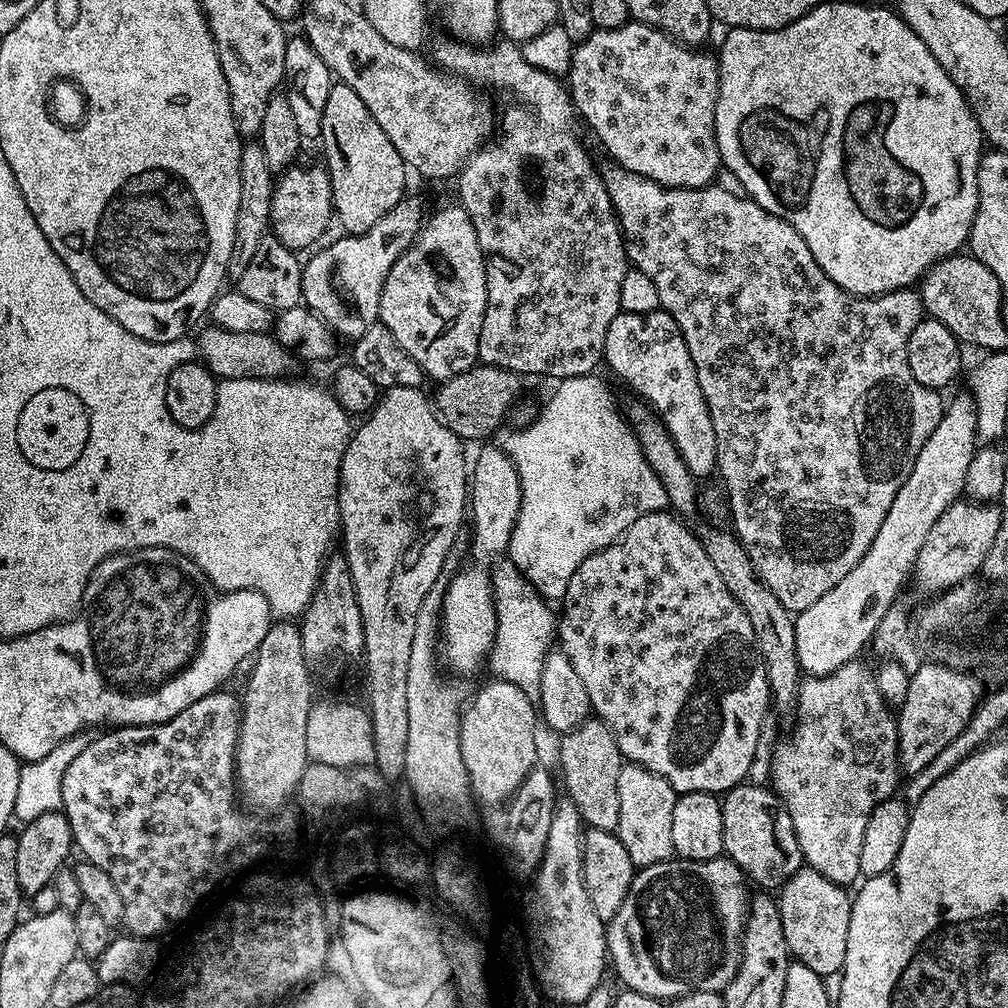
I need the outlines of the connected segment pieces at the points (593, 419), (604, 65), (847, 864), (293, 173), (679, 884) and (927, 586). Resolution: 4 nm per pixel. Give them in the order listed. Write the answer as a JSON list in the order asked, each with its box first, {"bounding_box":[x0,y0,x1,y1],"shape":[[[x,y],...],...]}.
[{"bounding_box":[502,374,669,602],"shape":[[[600,374],[566,378],[560,380],[557,385],[557,388],[552,392],[552,397],[545,402],[544,409],[537,414],[536,421],[525,423],[520,428],[521,432],[512,432],[502,441],[504,452],[514,462],[514,466],[518,470],[518,478],[522,482],[522,506],[518,510],[518,518],[514,522],[514,530],[508,543],[506,556],[514,566],[518,566],[522,575],[549,602],[563,601],[566,590],[570,586],[570,578],[574,578],[574,570],[578,570],[578,566],[582,566],[582,562],[586,562],[586,558],[590,558],[590,554],[610,546],[628,527],[634,522],[638,522],[638,518],[642,518],[642,514],[662,512],[669,507],[666,490],[662,486],[662,482],[658,482],[658,474],[654,474],[654,470],[646,462],[646,458],[642,454],[642,446],[638,442],[635,432],[632,431],[632,425],[628,423],[621,411],[619,414],[616,410],[612,392]]]},{"bounding_box":[566,22,721,188],"shape":[[[629,22],[617,28],[596,28],[572,49],[566,87],[572,93],[579,119],[592,127],[615,163],[667,188],[704,188],[721,171],[716,145],[716,103],[720,66],[708,50],[679,44],[659,28]]]},{"bounding_box":[770,659,902,886],"shape":[[[854,659],[825,676],[801,679],[792,737],[782,741],[772,756],[770,784],[786,806],[790,822],[794,822],[794,834],[798,834],[804,864],[818,870],[822,878],[830,878],[830,882],[841,886],[855,885],[861,879],[866,822],[870,822],[870,814],[874,814],[879,804],[897,795],[902,784],[897,713],[880,693],[875,671],[860,663],[859,659]]]},{"bounding_box":[270,162,334,250],"shape":[[[296,162],[279,173],[274,198],[272,199],[272,223],[270,225],[271,235],[277,236],[287,248],[301,250],[311,249],[316,239],[328,228],[328,223],[333,223],[334,209],[332,207],[332,183],[328,177],[327,167],[320,164],[302,164]]]},{"bounding_box":[607,855,750,1002],"shape":[[[723,855],[713,860],[673,858],[639,869],[618,914],[607,921],[608,959],[625,989],[671,1002],[698,990],[723,993],[740,970],[744,923],[750,907],[749,881],[734,861]]]},{"bounding_box":[914,498,1000,594],"shape":[[[961,498],[946,509],[934,522],[930,534],[926,534],[926,542],[922,542],[922,550],[918,550],[918,558],[914,569],[914,584],[928,594],[939,594],[955,589],[964,580],[973,579],[983,569],[986,558],[994,546],[994,538],[998,538],[1000,529],[1000,509],[992,502],[973,502],[968,498]]]}]

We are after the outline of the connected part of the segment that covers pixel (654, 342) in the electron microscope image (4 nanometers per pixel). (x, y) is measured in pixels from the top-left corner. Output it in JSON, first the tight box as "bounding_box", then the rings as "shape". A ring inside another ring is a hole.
{"bounding_box":[603,310,718,478],"shape":[[[657,310],[650,313],[618,313],[614,322],[610,322],[610,330],[606,330],[603,363],[609,364],[613,374],[621,376],[640,395],[637,397],[643,398],[651,405],[656,415],[667,426],[668,433],[678,446],[686,466],[696,477],[704,478],[716,472],[718,446],[714,438],[714,422],[710,422],[710,410],[706,406],[702,386],[698,386],[698,374],[694,370],[694,358],[690,358],[686,338],[682,338],[682,330],[669,312]]]}

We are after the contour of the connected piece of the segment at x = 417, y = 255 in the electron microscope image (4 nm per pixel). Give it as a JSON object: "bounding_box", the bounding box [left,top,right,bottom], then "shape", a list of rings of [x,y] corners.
{"bounding_box":[379,203,486,382],"shape":[[[459,203],[440,208],[432,217],[423,221],[416,240],[396,259],[386,282],[382,286],[379,323],[390,330],[394,342],[422,366],[425,377],[443,382],[477,367],[478,338],[482,334],[482,318],[486,314],[486,266],[484,252],[478,246],[478,234],[474,234],[474,222]]]}

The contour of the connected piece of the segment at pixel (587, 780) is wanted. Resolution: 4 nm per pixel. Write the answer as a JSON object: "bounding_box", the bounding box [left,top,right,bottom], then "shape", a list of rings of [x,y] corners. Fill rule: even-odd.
{"bounding_box":[560,718,626,832],"shape":[[[589,718],[574,730],[563,733],[560,744],[560,768],[568,786],[567,797],[580,811],[580,818],[588,828],[616,832],[620,821],[618,776],[626,761],[608,725],[599,718]]]}

